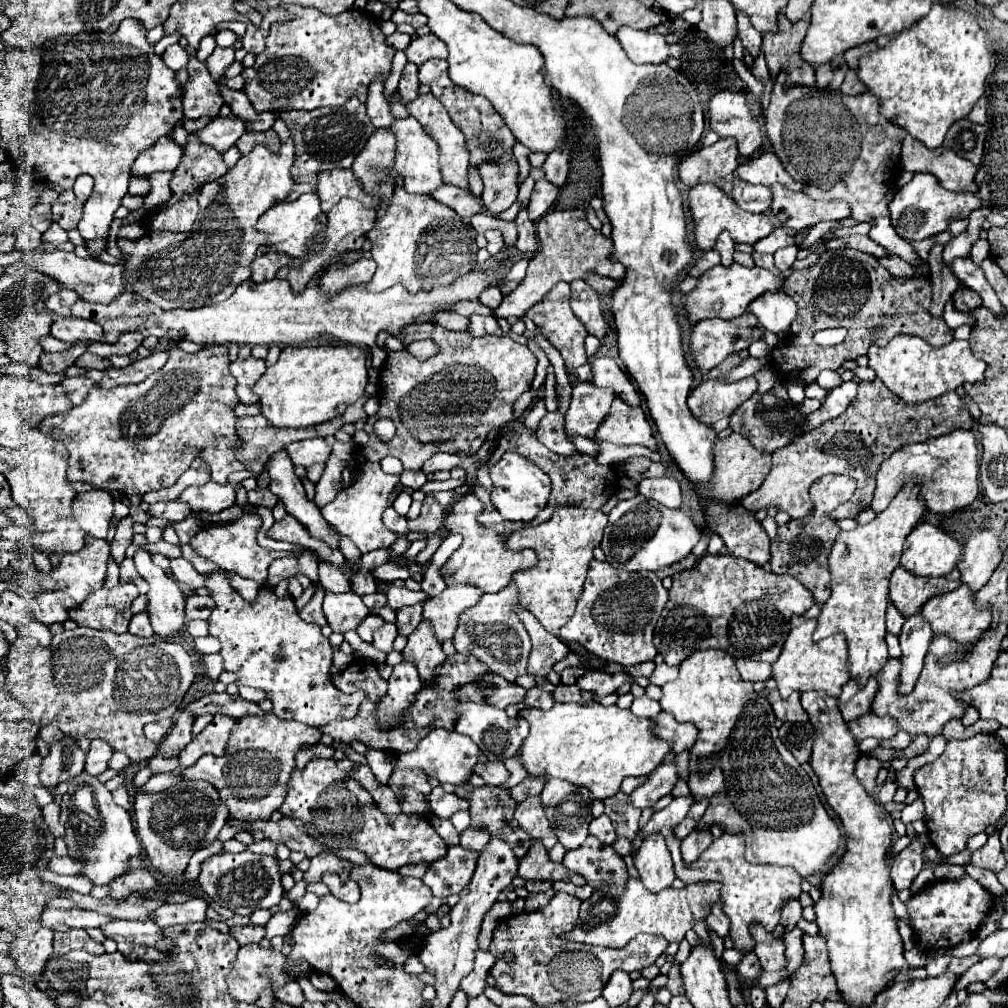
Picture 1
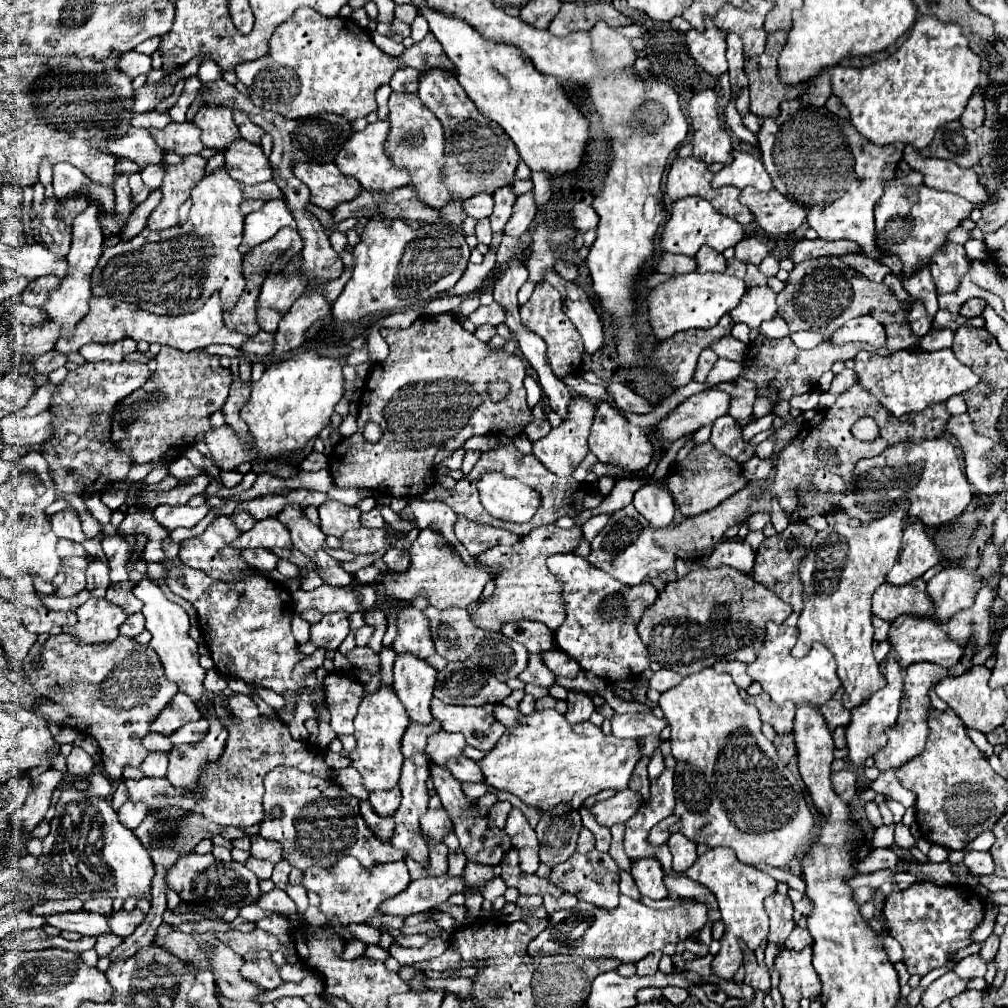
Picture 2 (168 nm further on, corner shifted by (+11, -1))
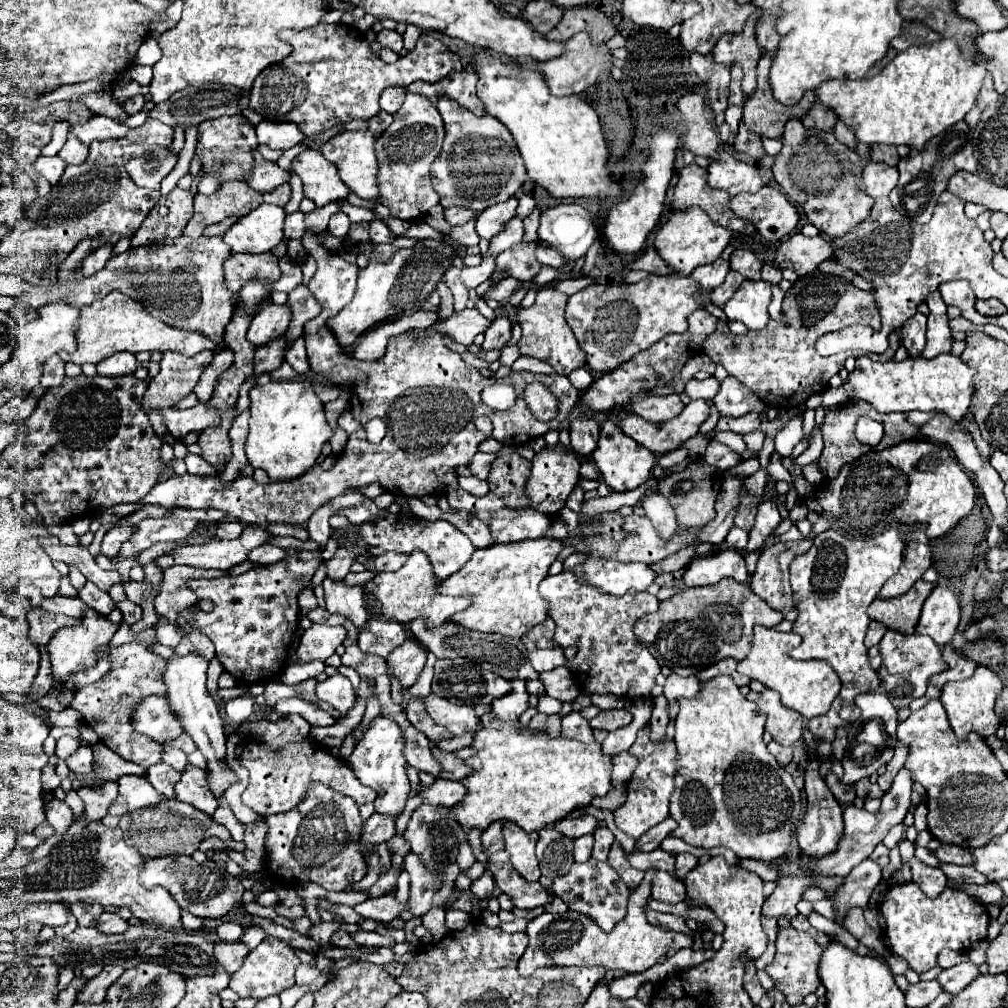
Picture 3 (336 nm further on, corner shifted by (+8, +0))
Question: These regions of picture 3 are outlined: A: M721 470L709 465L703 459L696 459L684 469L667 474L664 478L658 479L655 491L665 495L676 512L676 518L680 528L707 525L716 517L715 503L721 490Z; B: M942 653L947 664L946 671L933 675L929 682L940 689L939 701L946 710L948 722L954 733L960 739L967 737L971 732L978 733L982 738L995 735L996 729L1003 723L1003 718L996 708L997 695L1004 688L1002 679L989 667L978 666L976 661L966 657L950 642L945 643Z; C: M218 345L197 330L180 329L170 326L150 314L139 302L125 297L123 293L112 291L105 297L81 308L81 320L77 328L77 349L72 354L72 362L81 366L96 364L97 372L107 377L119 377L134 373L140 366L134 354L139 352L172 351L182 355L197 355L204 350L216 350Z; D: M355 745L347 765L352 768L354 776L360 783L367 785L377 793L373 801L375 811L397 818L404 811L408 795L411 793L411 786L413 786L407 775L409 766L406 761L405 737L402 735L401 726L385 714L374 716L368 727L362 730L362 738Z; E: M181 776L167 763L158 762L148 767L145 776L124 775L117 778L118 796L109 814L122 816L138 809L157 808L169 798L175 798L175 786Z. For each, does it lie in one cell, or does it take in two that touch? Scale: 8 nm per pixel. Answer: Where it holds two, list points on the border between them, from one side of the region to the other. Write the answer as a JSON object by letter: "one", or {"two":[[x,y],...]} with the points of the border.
{"A":"one","B":{"two":[[979,666],[969,677],[957,681],[948,681],[940,689]]},"C":{"two":[[133,354],[125,350],[117,351],[106,356],[96,364]]},"D":"one","E":{"two":[[145,775],[147,780],[167,798]]}}

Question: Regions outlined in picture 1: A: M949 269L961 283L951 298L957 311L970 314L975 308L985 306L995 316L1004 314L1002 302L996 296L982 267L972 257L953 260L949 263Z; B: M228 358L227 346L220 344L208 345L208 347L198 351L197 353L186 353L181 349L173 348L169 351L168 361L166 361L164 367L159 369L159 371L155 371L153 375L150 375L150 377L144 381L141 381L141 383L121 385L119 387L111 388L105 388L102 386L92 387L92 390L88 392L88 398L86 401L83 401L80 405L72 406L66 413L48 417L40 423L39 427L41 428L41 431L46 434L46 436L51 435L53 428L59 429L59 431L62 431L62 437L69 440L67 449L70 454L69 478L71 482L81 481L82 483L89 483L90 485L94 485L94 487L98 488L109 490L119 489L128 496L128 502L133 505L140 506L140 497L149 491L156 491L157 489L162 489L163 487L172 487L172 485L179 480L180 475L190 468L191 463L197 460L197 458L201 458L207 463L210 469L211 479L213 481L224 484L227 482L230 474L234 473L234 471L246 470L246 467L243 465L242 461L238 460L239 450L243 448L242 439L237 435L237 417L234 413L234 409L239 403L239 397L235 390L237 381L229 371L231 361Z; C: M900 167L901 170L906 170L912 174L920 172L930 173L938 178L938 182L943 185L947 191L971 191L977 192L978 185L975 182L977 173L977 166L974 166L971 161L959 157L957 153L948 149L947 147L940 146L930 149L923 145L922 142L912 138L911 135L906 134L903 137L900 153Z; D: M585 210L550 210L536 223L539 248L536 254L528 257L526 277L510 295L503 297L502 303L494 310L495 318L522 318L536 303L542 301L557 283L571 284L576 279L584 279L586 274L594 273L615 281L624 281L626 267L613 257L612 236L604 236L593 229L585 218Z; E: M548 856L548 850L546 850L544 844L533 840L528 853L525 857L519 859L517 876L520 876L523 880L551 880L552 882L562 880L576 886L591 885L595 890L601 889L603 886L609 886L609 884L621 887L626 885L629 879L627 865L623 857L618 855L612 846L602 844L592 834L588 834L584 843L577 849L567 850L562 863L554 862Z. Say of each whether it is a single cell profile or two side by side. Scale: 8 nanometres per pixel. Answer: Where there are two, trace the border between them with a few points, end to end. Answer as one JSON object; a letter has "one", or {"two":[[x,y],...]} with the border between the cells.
{"A":{"two":[[960,284],[971,288],[978,295],[983,305]]},"B":"one","C":"one","D":"one","E":{"two":[[562,863],[572,872],[580,874],[587,884]]}}

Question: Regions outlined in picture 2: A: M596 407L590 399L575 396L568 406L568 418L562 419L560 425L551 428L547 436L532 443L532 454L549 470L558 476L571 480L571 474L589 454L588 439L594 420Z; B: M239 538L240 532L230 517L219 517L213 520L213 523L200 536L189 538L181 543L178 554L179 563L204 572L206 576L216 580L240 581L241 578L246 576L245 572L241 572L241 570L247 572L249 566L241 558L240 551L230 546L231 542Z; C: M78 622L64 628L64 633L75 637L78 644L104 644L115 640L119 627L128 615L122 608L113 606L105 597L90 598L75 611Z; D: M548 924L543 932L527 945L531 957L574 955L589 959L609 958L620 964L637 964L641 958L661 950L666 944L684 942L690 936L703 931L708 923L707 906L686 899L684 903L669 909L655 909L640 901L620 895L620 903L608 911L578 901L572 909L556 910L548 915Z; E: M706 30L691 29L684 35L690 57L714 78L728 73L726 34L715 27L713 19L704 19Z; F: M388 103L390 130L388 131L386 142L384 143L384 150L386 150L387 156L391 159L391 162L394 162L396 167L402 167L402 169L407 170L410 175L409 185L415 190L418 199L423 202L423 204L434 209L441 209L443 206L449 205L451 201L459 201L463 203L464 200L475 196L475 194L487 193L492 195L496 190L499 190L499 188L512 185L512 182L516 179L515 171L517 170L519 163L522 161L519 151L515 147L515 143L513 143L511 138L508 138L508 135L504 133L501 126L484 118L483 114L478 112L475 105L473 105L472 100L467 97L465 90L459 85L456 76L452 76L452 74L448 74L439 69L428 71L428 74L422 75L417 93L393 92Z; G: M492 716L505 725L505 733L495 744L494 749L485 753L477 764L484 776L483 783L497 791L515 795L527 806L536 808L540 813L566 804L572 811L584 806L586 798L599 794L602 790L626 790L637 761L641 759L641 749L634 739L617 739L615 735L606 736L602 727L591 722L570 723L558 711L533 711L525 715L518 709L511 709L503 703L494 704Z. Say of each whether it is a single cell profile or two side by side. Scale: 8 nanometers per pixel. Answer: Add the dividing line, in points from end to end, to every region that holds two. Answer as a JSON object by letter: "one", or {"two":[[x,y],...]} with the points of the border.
{"A":"one","B":"one","C":"one","D":"one","E":"one","F":{"two":[[417,93],[420,101],[442,125],[444,147],[443,167],[440,176],[452,200]]},"G":"one"}

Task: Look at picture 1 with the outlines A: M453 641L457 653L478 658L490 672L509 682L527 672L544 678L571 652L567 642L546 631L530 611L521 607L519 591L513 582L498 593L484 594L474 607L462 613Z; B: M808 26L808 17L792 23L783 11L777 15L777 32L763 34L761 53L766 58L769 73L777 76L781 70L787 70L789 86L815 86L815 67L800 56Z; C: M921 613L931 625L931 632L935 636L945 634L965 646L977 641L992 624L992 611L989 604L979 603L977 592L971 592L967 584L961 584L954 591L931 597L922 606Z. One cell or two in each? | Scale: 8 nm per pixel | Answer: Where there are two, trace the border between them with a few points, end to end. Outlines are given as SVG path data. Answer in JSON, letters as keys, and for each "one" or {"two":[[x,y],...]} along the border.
{"A":{"two":[[520,605],[517,608],[518,618],[530,640],[527,671]]},"B":"one","C":"one"}

